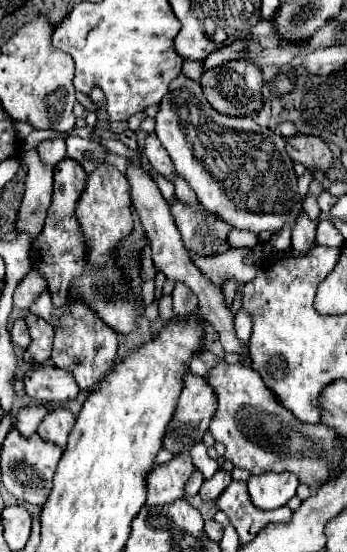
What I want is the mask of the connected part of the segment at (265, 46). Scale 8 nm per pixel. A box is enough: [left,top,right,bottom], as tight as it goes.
[202,21,296,69]

